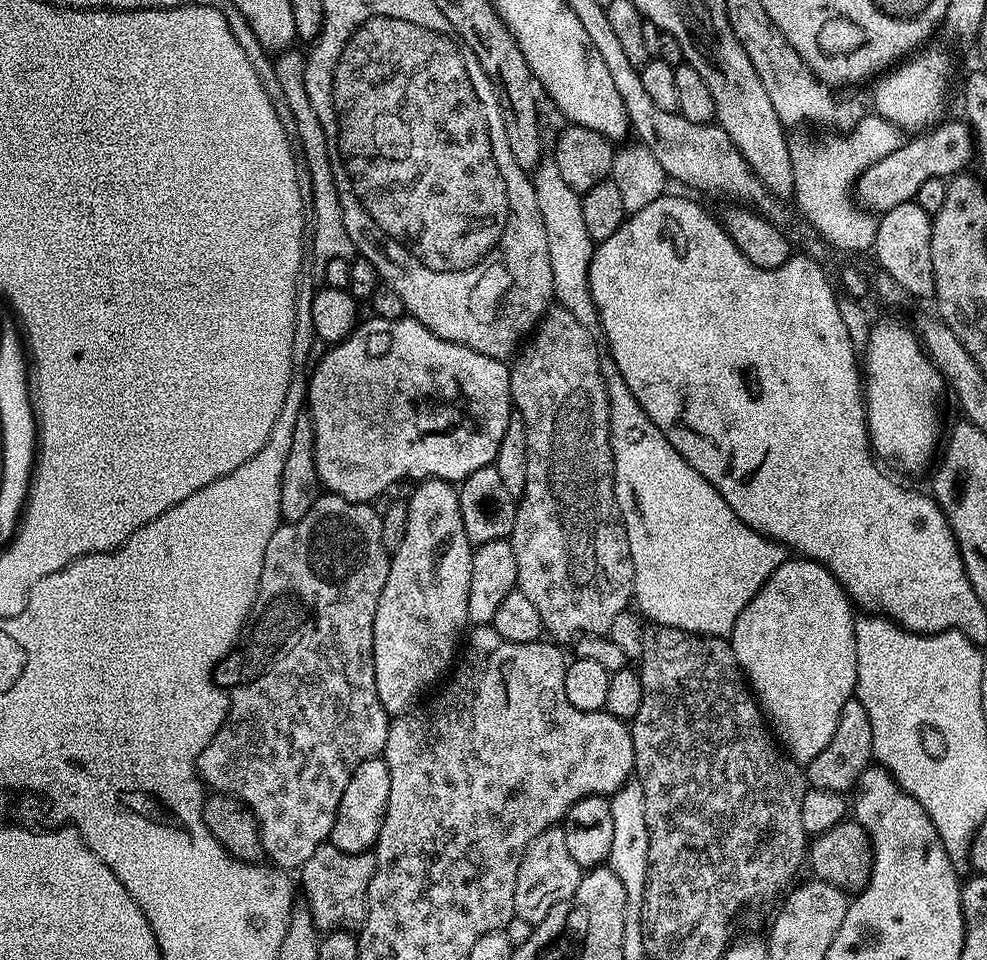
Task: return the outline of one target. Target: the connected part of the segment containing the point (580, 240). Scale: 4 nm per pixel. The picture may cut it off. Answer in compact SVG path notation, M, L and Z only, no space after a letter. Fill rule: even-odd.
M545 154L531 177L538 198L538 210L542 214L542 226L546 226L546 250L550 250L550 274L554 274L555 303L570 310L582 326L595 329L598 324L596 307L590 294L588 275L594 251L594 242L586 230L586 221L582 218L581 193L570 190L562 174L558 171L555 159Z

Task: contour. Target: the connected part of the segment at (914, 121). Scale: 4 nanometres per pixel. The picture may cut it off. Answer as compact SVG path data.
M925 47L887 69L871 85L871 111L908 134L920 134L925 130L931 130L946 116L944 107L948 104L948 83L952 80L952 64L942 49L932 47Z

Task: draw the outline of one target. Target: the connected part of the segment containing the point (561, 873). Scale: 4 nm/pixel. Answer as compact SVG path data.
M563 827L547 828L524 852L518 866L518 882L514 882L515 919L540 924L558 906L558 902L569 900L578 890L582 869L566 850L566 834Z

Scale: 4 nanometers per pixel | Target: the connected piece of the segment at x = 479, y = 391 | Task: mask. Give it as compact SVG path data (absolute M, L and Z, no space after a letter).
M404 315L400 320L387 320L386 318L368 318L363 322L357 323L355 330L349 334L345 340L340 344L331 345L327 349L328 353L321 358L320 361L315 361L314 367L311 369L308 378L308 394L306 397L306 415L312 419L312 425L314 426L314 462L318 466L318 478L320 479L321 485L331 495L341 496L346 498L350 502L358 502L359 504L366 504L375 501L375 496L383 494L387 488L395 486L399 480L412 480L411 482L419 482L421 480L446 480L449 482L462 482L470 474L474 474L474 470L482 470L483 468L489 467L495 461L496 455L498 454L498 446L502 442L502 434L506 434L506 426L510 422L510 418L514 415L514 405L512 403L512 391L510 390L510 368L504 360L495 360L490 358L488 353L479 352L478 350L470 350L466 346L461 344L455 344L449 340L443 340L438 338L430 330L426 330L426 326L422 326L422 322L412 319L409 315Z

